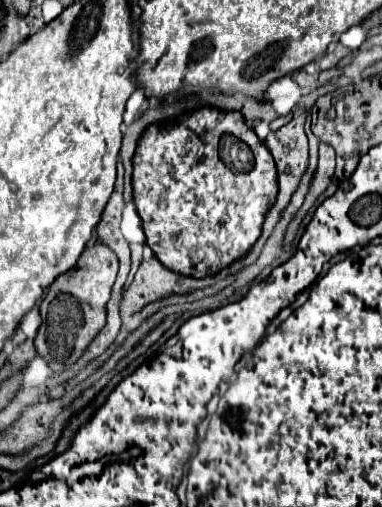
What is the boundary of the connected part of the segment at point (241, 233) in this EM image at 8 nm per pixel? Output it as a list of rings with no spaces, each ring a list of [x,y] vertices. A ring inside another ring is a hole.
[[[200,108],[180,120],[174,120],[172,124],[154,124],[144,132],[132,164],[134,204],[138,216],[142,218],[148,246],[168,270],[190,278],[214,276],[222,268],[230,266],[234,260],[244,258],[260,238],[264,214],[274,206],[274,200],[278,196],[278,176],[274,158],[264,146],[264,142],[246,124],[240,112]],[[224,134],[240,134],[240,140],[250,146],[256,158],[256,166],[250,172],[234,174],[218,158],[218,142]]]

